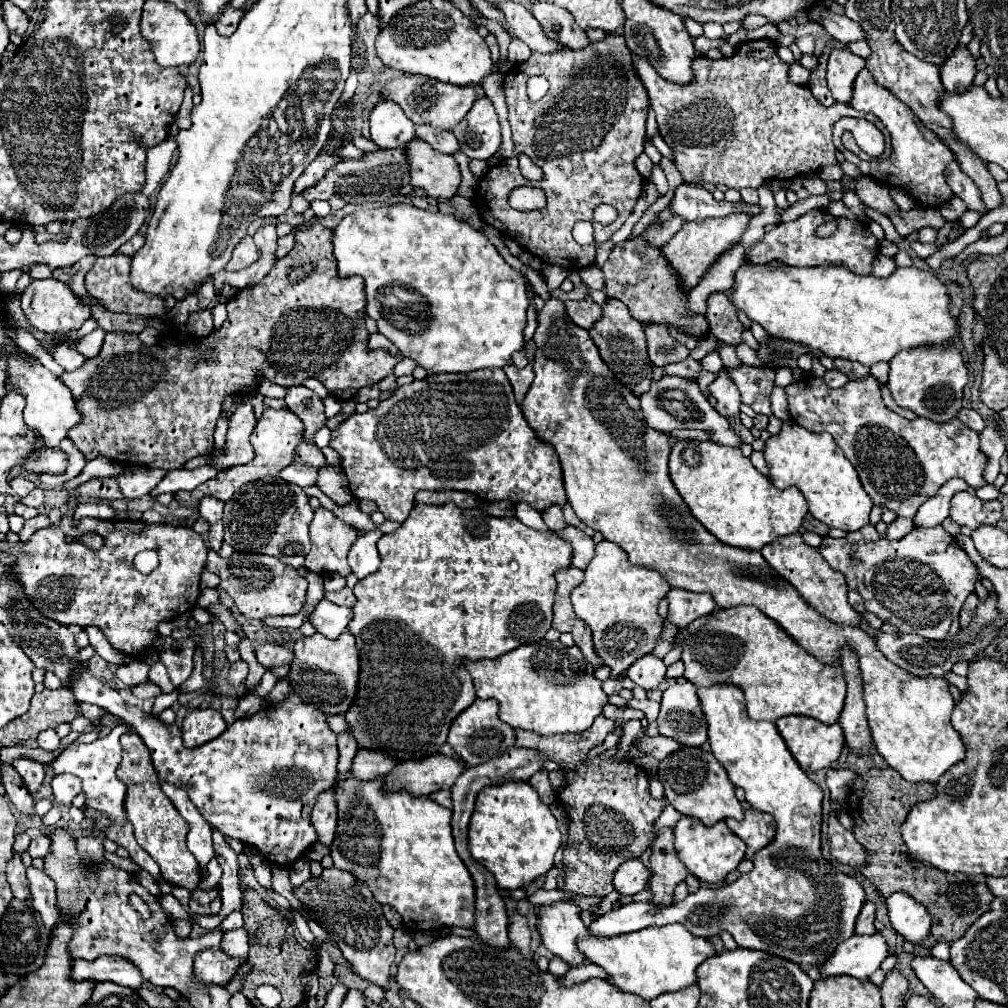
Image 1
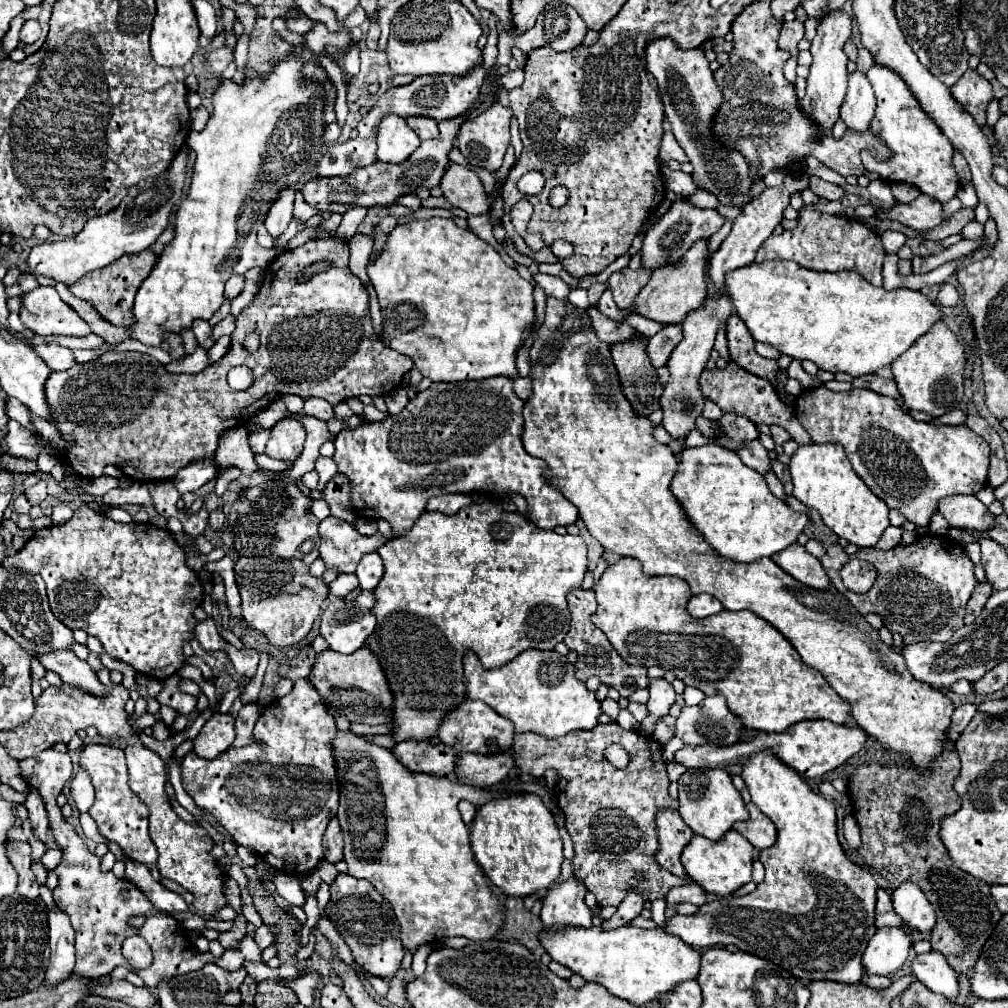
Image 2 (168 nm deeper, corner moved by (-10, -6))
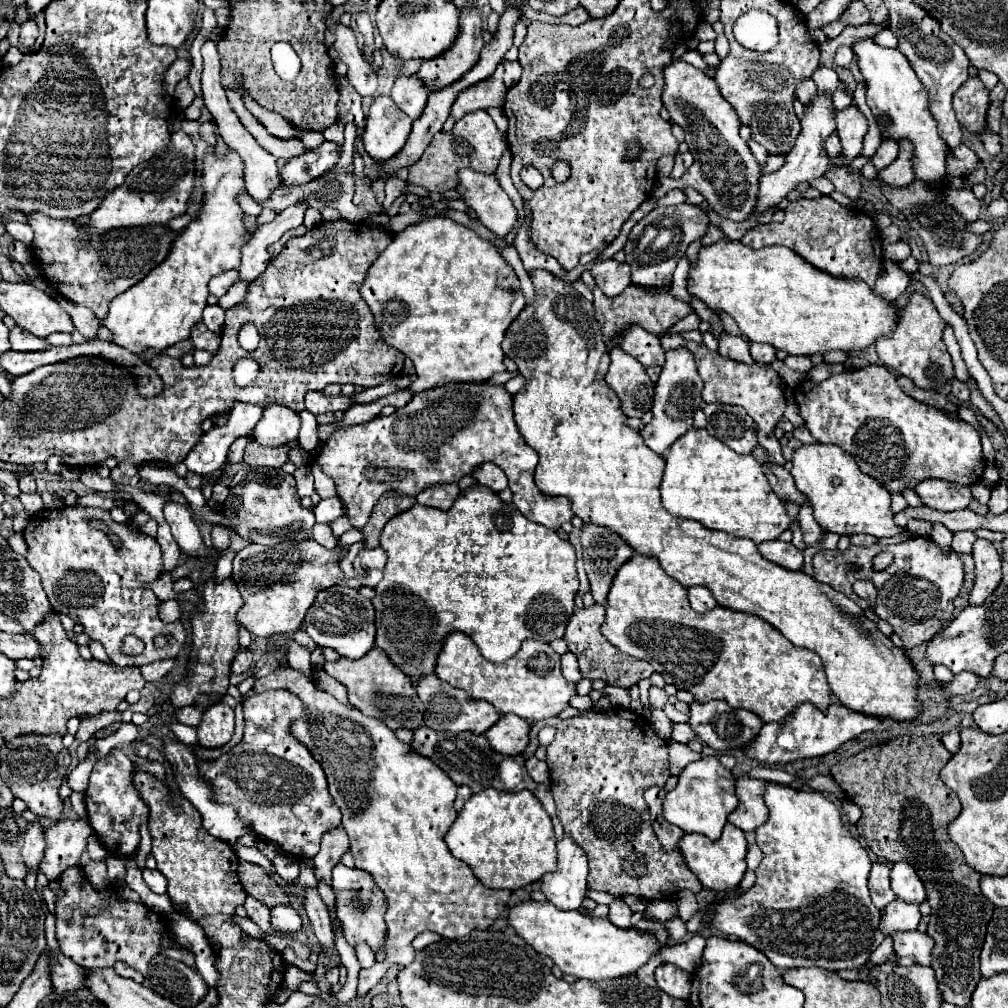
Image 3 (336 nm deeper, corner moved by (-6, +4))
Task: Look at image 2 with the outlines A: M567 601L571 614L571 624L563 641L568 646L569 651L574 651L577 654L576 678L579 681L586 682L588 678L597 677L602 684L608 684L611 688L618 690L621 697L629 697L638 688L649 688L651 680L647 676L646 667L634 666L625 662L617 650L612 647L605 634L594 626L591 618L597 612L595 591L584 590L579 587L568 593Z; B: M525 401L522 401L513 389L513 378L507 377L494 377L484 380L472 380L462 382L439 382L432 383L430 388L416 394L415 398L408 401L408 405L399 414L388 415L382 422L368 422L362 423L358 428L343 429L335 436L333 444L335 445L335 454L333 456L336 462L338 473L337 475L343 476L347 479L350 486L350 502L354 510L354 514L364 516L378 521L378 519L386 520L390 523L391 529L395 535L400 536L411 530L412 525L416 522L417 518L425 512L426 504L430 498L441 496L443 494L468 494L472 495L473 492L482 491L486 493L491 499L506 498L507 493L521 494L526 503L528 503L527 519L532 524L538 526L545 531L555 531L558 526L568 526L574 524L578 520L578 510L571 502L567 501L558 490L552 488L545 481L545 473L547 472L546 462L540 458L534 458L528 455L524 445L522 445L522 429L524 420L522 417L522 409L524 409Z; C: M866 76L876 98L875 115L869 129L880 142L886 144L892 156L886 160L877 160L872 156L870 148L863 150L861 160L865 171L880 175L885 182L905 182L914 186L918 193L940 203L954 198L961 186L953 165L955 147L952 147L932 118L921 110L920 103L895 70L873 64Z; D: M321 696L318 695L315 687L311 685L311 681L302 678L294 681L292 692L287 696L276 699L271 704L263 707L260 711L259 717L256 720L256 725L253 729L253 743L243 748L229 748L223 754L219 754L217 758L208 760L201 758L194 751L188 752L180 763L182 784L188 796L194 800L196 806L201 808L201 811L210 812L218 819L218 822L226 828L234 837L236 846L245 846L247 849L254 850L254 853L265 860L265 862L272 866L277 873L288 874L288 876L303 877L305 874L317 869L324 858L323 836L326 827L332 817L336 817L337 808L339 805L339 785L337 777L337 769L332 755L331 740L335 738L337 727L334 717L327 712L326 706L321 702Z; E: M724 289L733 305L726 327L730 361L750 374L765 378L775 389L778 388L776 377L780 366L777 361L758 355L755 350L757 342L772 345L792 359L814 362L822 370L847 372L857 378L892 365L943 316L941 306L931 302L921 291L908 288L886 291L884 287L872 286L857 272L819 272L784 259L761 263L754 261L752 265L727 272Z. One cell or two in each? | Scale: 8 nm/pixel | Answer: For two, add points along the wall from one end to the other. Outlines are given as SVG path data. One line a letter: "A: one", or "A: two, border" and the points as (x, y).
A: one
B: one
C: one
D: one
E: two, border (733, 313), (743, 323), (755, 342)

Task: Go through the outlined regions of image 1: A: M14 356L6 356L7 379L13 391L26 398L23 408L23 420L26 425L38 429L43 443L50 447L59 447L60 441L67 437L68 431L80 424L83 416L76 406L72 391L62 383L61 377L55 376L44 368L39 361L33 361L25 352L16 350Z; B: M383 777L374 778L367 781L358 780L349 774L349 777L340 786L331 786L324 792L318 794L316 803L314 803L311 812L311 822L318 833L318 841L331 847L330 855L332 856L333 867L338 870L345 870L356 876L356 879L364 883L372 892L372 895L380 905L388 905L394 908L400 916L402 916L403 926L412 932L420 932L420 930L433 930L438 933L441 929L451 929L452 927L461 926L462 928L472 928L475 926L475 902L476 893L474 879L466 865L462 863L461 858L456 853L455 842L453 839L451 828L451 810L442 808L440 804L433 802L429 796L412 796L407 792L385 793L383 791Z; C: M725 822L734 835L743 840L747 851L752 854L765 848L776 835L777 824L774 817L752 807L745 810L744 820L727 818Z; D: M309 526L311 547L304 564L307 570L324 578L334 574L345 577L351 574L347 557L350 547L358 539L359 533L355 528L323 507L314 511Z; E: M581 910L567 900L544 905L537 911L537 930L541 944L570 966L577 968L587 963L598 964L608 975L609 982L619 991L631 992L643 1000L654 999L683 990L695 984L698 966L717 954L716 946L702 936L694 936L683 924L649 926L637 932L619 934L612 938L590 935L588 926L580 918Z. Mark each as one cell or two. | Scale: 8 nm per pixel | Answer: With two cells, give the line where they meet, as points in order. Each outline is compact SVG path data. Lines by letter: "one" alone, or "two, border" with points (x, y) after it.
A: one
B: two, border (336, 786), (334, 794), (337, 823), (331, 846)
C: one
D: one
E: two, border (589, 935), (577, 943), (577, 947), (589, 962)

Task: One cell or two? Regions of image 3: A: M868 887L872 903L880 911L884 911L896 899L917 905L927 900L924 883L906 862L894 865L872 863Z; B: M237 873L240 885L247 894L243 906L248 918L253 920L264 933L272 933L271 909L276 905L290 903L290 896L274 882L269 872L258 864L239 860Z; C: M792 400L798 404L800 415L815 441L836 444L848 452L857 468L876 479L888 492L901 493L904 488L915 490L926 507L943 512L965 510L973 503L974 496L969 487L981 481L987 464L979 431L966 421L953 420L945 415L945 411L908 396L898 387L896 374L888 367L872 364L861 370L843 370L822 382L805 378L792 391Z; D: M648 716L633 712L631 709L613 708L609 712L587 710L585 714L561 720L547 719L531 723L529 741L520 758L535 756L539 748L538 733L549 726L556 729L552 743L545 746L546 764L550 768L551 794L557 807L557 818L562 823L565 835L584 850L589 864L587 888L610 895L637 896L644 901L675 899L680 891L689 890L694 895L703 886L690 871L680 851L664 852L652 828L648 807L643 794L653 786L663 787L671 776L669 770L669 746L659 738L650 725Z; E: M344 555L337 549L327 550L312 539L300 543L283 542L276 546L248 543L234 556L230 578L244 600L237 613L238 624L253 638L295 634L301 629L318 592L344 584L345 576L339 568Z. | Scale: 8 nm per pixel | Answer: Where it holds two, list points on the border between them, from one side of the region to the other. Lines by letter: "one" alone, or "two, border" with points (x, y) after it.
A: two, border (891, 865), (888, 875), (890, 887), (897, 898)
B: two, border (247, 896), (255, 897), (270, 909)
C: two, border (968, 487), (965, 484), (949, 482), (945, 479), (931, 478), (922, 480), (914, 489)
D: one
E: one

